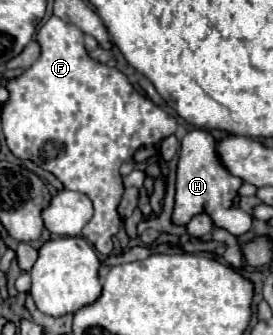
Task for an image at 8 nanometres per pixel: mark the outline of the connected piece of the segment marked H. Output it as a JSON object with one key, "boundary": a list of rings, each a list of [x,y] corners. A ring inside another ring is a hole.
{"boundary":[[[189,130],[181,140],[179,164],[177,164],[177,196],[175,196],[175,212],[173,220],[177,224],[187,224],[195,214],[207,212],[215,226],[225,228],[233,236],[243,236],[249,228],[253,218],[243,212],[241,208],[233,208],[231,200],[237,196],[243,180],[233,176],[221,162],[217,154],[217,142],[207,130]]]}

